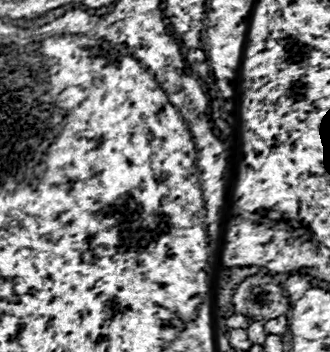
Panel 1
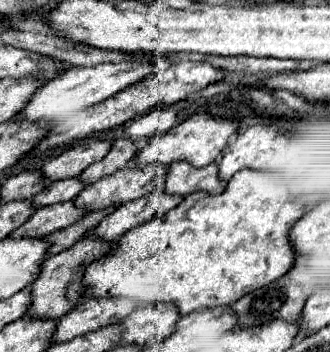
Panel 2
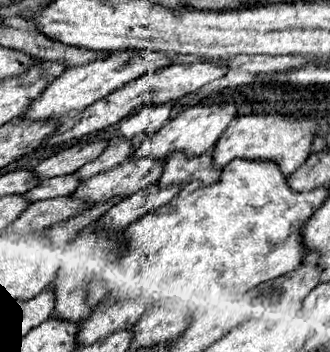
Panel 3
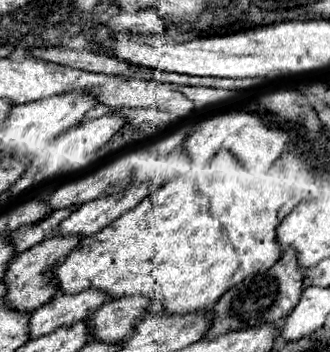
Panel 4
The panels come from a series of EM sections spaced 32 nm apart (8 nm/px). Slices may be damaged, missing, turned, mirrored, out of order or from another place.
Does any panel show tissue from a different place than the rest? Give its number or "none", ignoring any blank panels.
1

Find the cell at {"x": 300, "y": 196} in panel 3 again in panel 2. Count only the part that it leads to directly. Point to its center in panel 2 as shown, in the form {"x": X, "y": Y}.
{"x": 207, "y": 253}

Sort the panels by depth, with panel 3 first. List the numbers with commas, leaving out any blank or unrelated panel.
3, 2, 4

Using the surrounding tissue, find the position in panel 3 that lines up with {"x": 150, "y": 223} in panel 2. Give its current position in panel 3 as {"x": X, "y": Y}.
{"x": 144, "y": 220}

